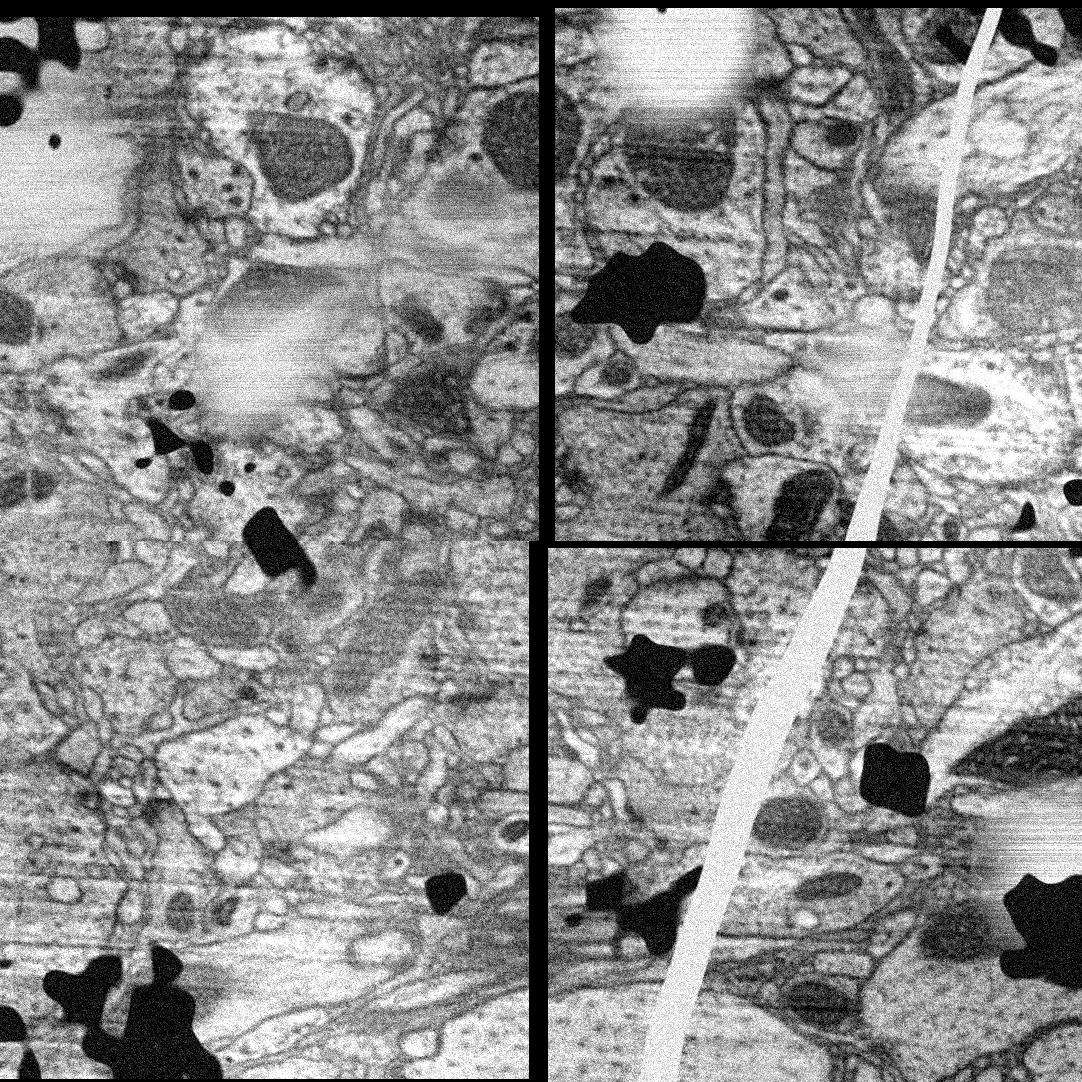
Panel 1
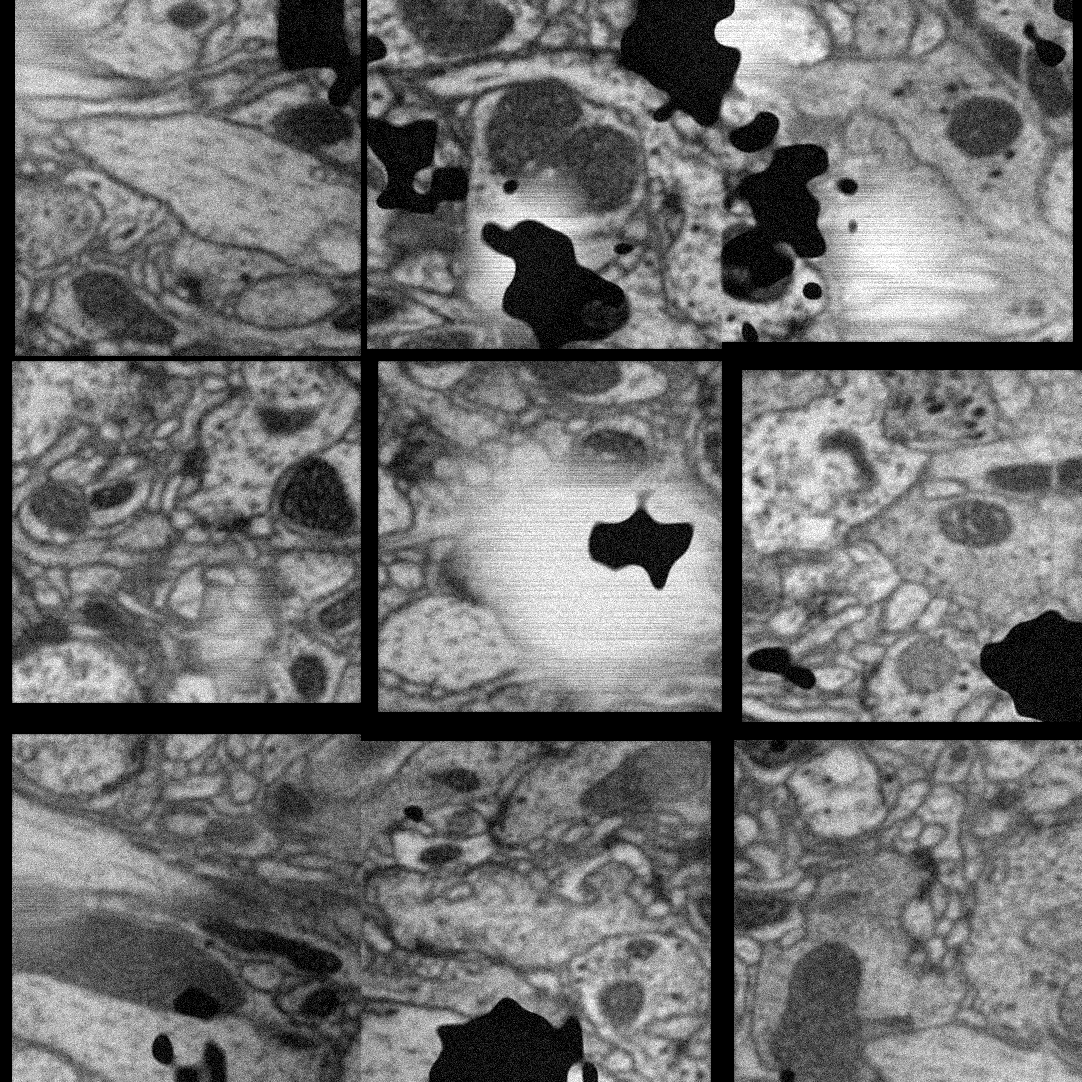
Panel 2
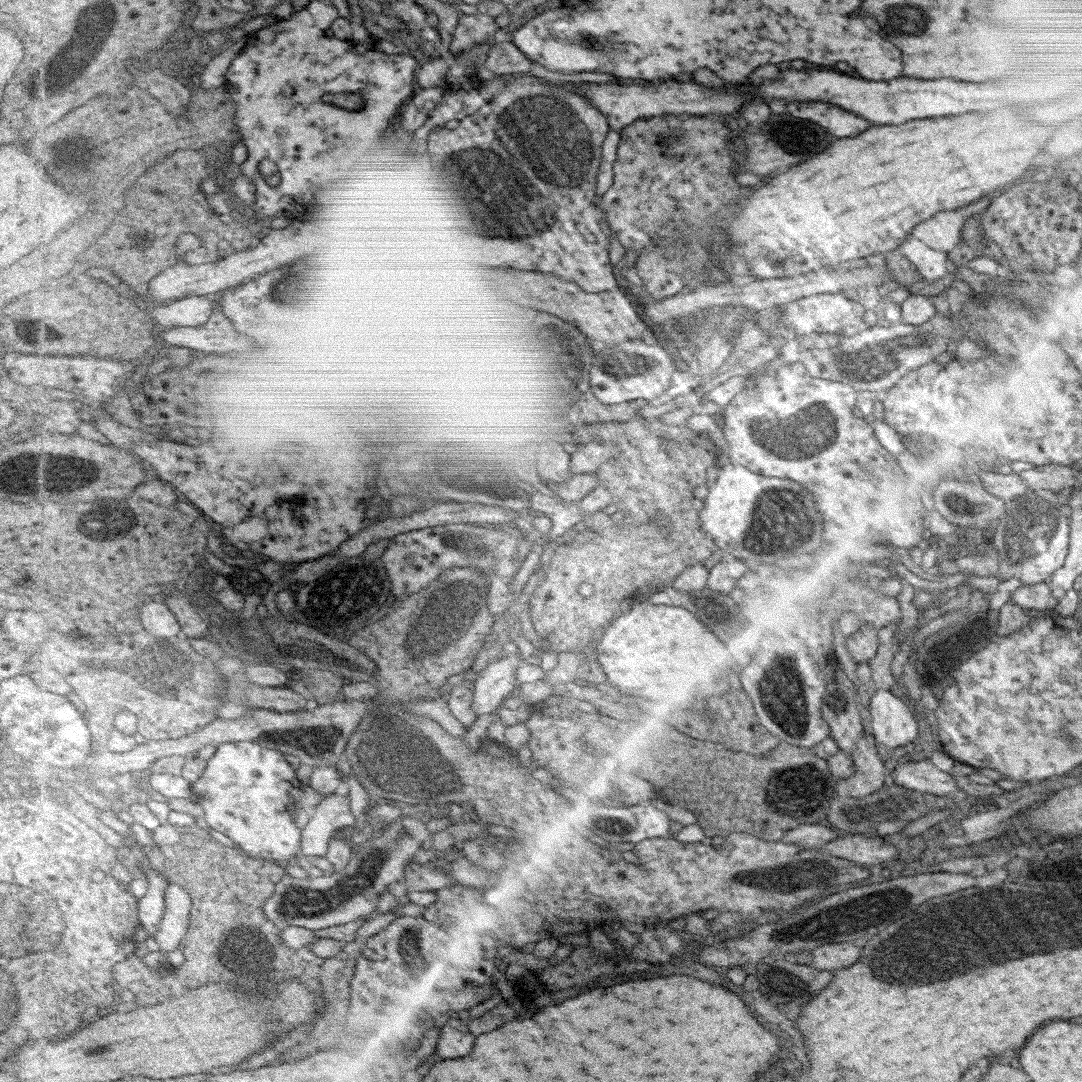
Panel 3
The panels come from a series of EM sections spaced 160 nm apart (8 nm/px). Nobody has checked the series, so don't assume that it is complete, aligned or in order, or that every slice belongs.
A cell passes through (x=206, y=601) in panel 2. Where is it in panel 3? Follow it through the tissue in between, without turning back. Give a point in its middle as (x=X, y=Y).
(x=863, y=644)

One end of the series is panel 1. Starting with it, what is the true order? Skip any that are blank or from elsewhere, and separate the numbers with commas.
1, 3, 2

